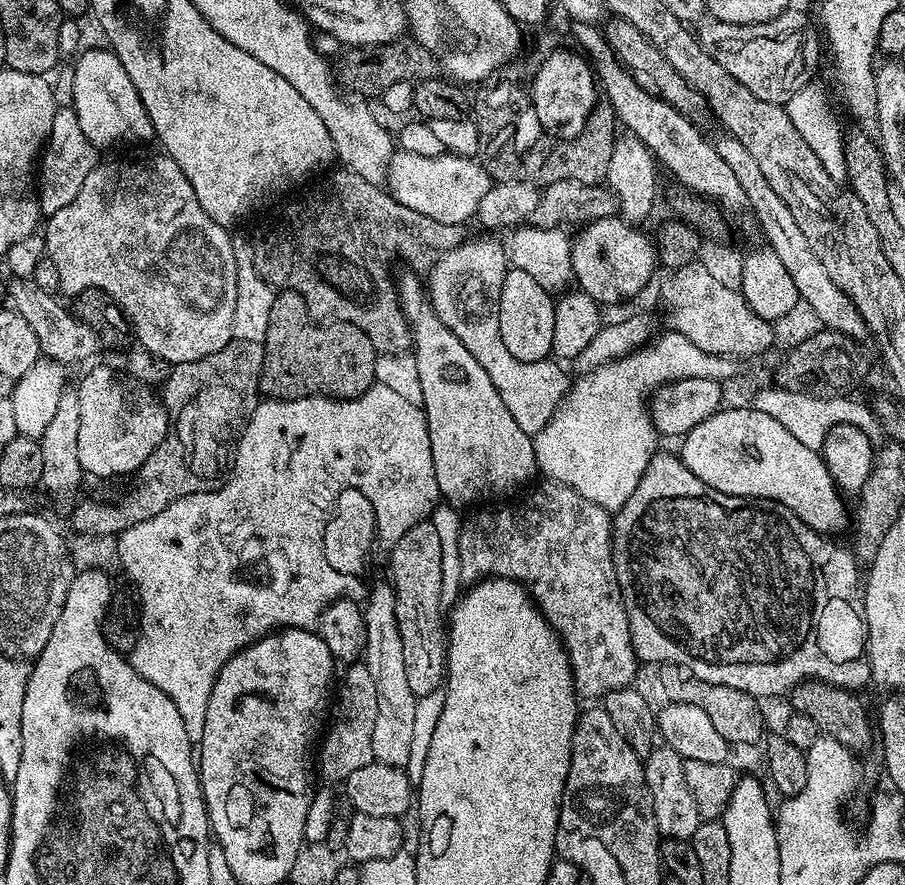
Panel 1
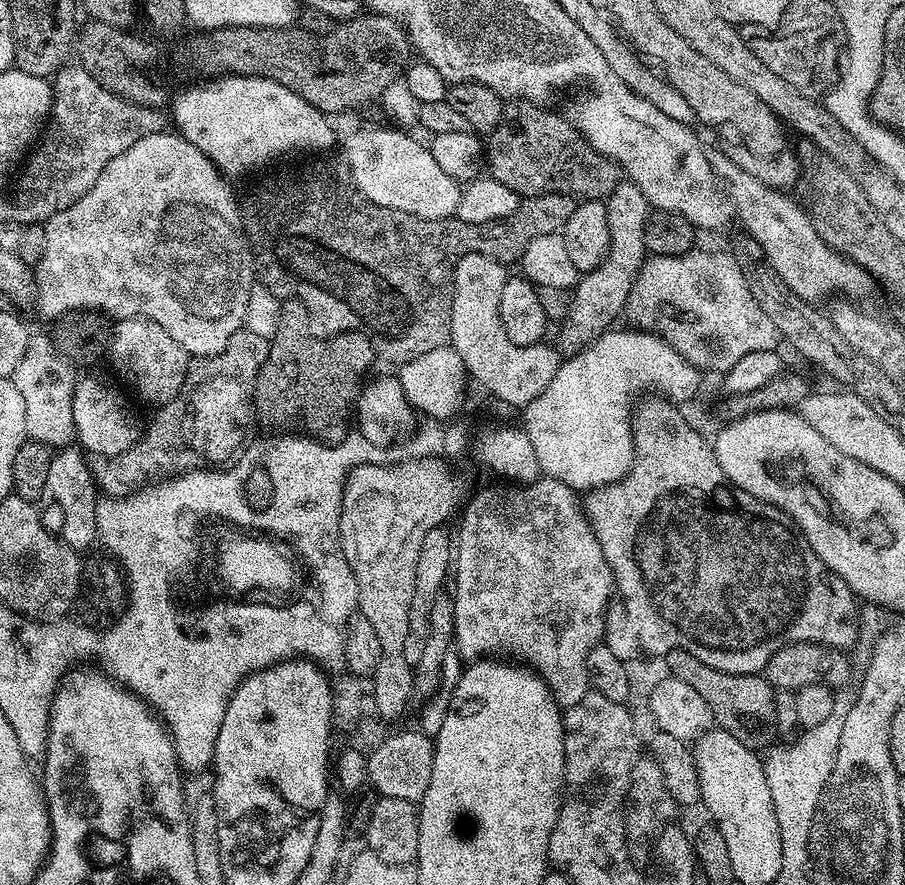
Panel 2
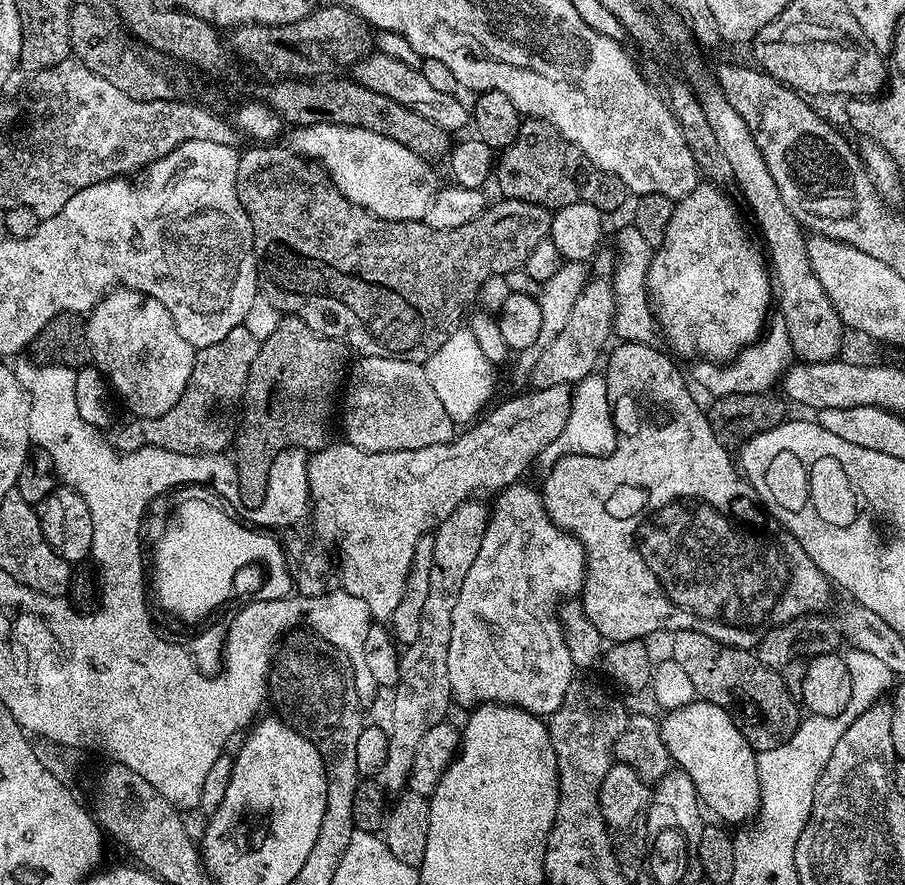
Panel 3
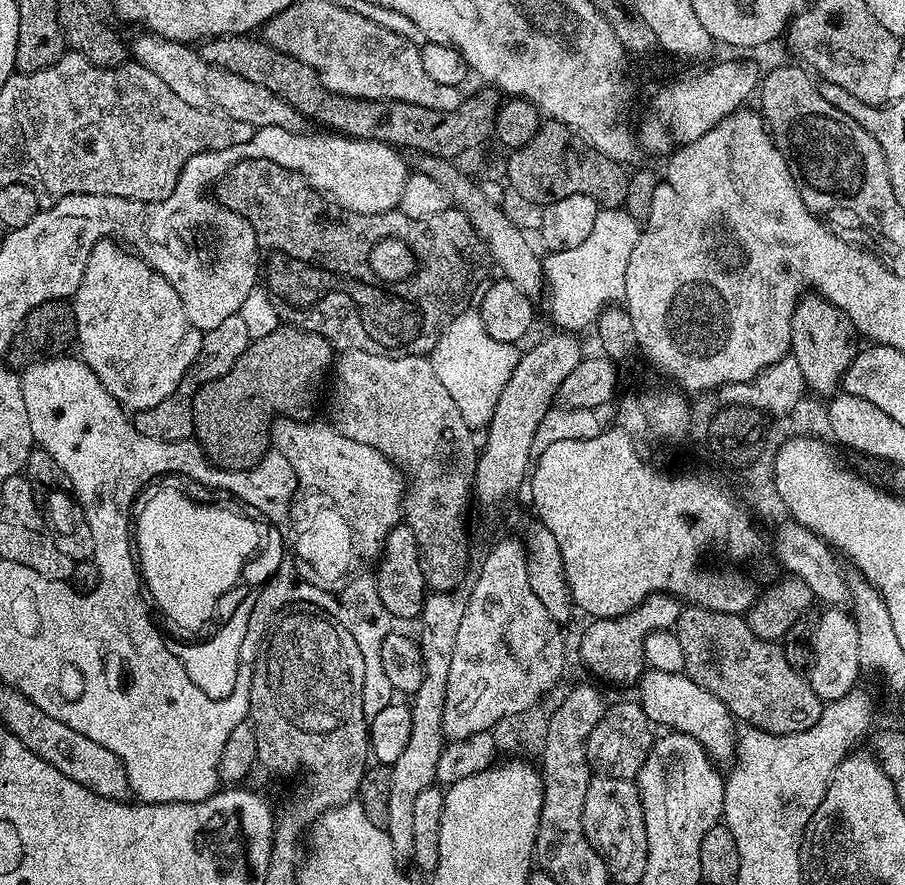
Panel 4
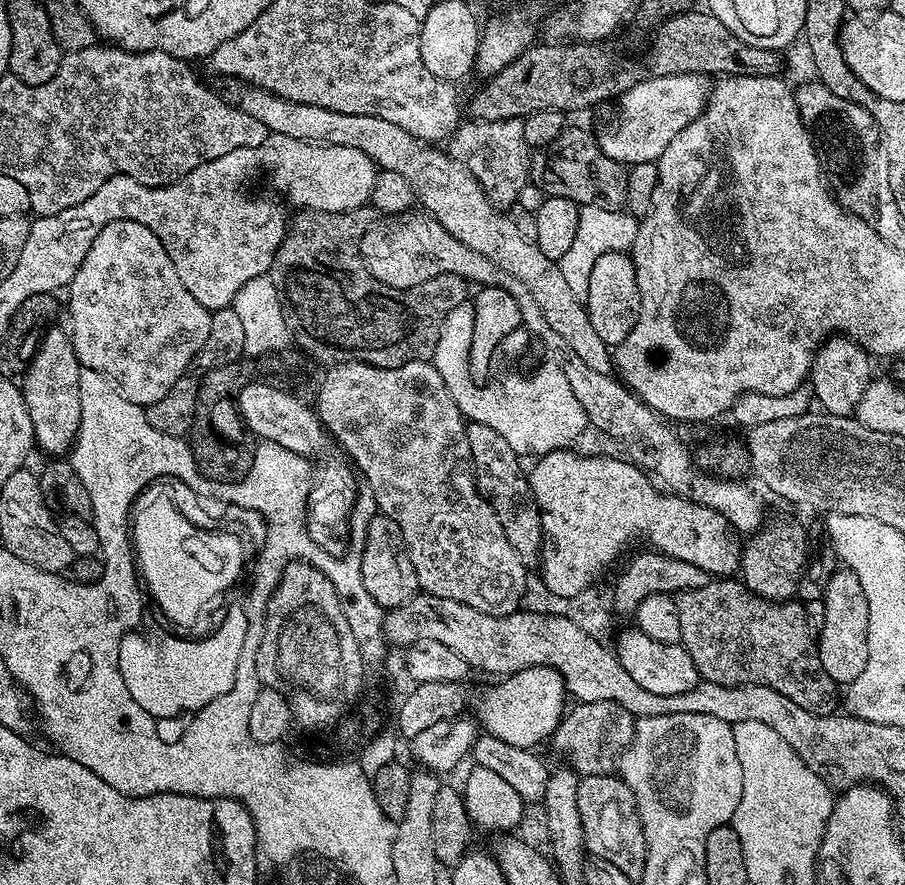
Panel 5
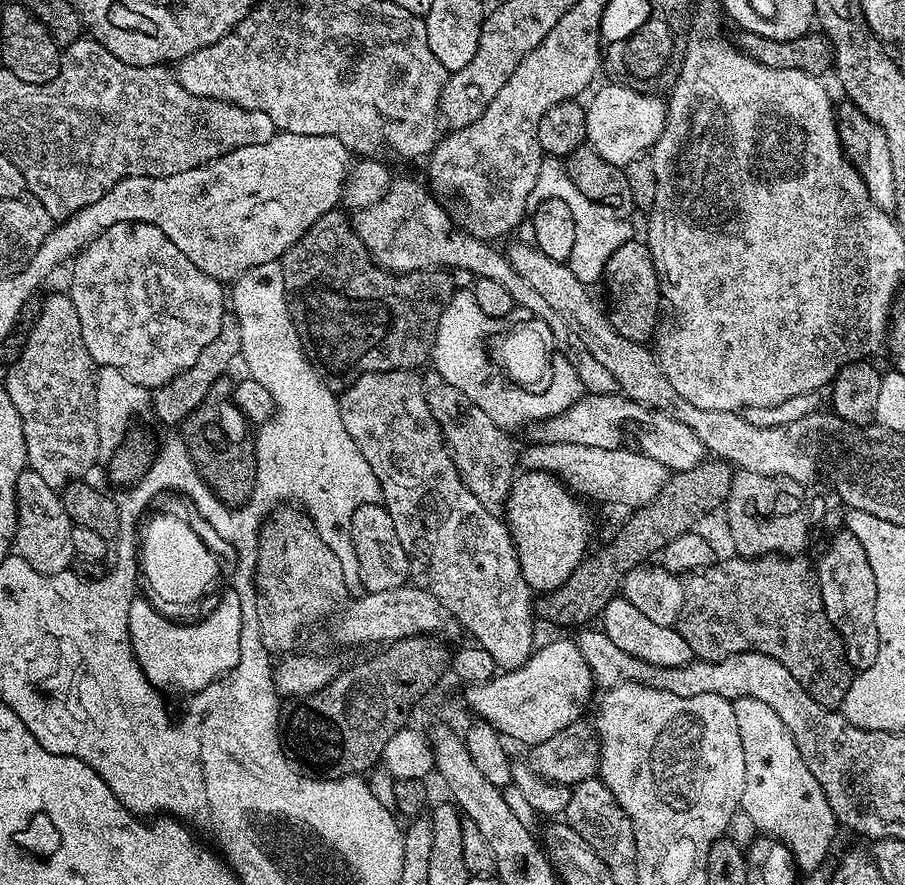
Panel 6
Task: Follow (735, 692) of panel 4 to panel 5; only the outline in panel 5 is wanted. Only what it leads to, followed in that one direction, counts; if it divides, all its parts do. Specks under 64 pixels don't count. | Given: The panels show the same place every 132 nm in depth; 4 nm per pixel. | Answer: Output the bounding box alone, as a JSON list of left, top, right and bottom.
[674,578,838,716]

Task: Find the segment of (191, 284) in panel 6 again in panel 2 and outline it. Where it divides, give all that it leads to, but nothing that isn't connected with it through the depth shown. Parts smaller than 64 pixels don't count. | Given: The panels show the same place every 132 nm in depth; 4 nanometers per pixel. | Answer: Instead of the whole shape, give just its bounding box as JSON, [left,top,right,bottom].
[107,318,190,406]

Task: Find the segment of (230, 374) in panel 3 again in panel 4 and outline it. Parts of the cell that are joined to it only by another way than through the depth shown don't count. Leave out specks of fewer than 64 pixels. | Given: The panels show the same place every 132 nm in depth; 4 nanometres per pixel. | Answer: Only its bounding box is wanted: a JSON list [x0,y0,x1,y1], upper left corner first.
[131,314,250,442]

